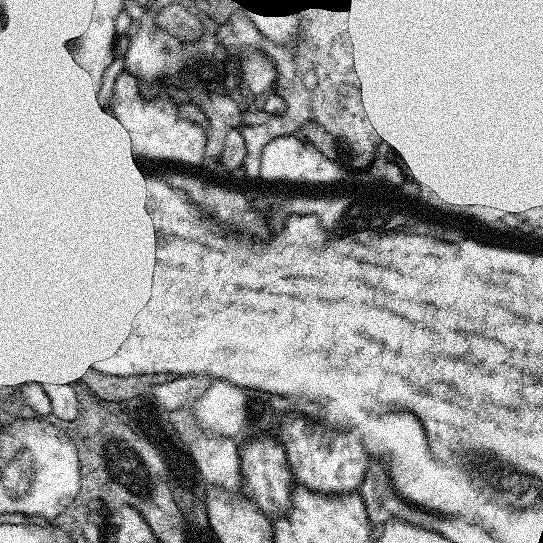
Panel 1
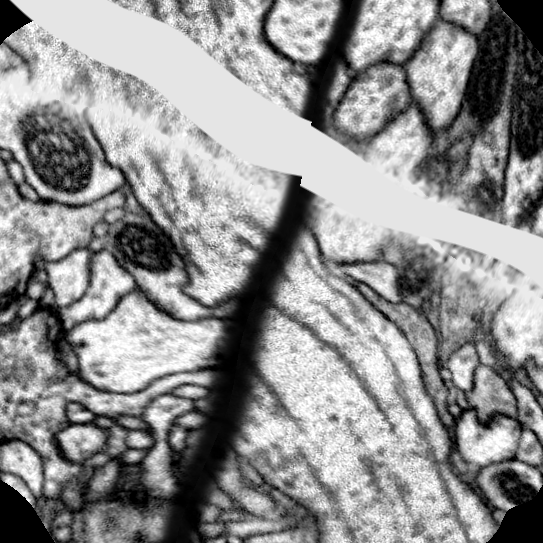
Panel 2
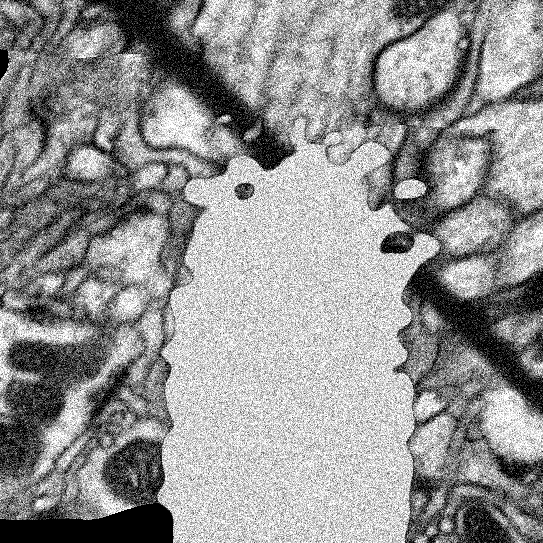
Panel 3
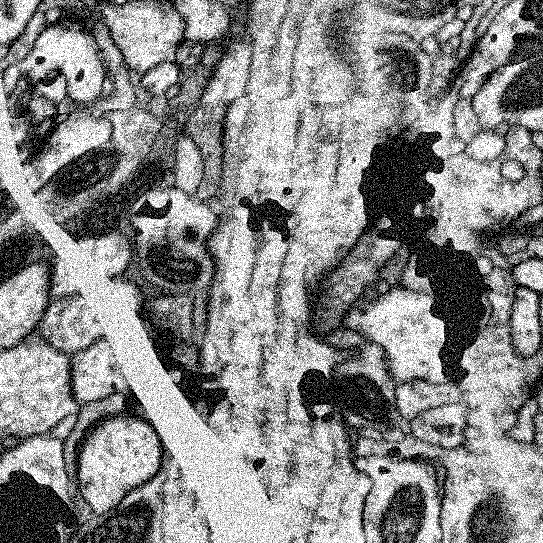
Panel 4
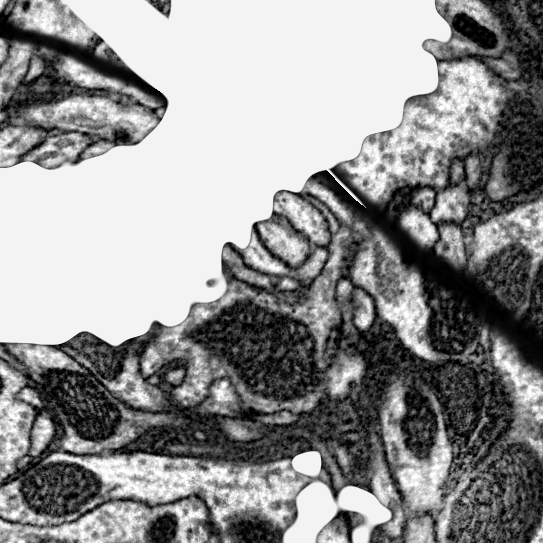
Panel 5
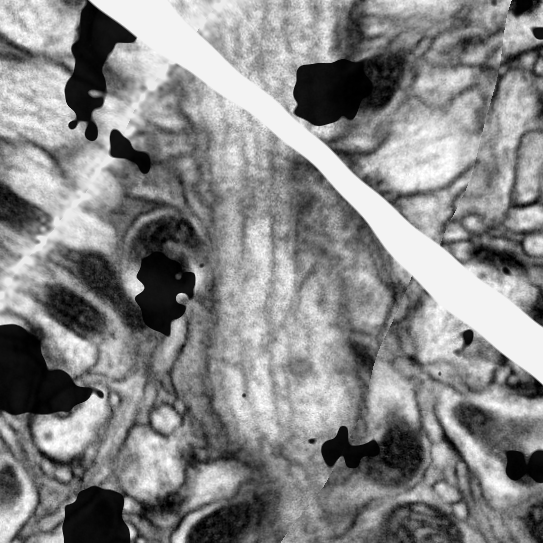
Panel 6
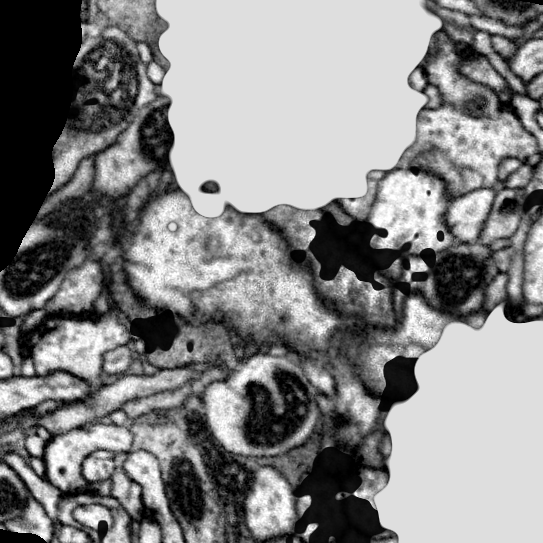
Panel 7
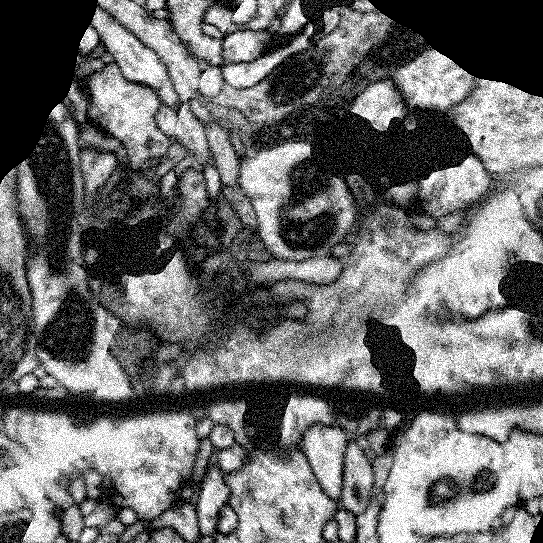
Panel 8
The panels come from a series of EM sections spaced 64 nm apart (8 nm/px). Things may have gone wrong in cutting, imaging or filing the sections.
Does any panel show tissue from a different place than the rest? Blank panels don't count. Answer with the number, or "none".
5

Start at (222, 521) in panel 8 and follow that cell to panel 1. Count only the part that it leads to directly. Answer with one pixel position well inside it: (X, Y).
(276, 104)

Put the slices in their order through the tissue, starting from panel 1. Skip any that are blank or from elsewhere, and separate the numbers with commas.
1, 2, 3, 4, 6, 7, 8

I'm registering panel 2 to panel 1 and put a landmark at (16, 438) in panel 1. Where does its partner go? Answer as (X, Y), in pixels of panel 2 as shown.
(527, 373)

